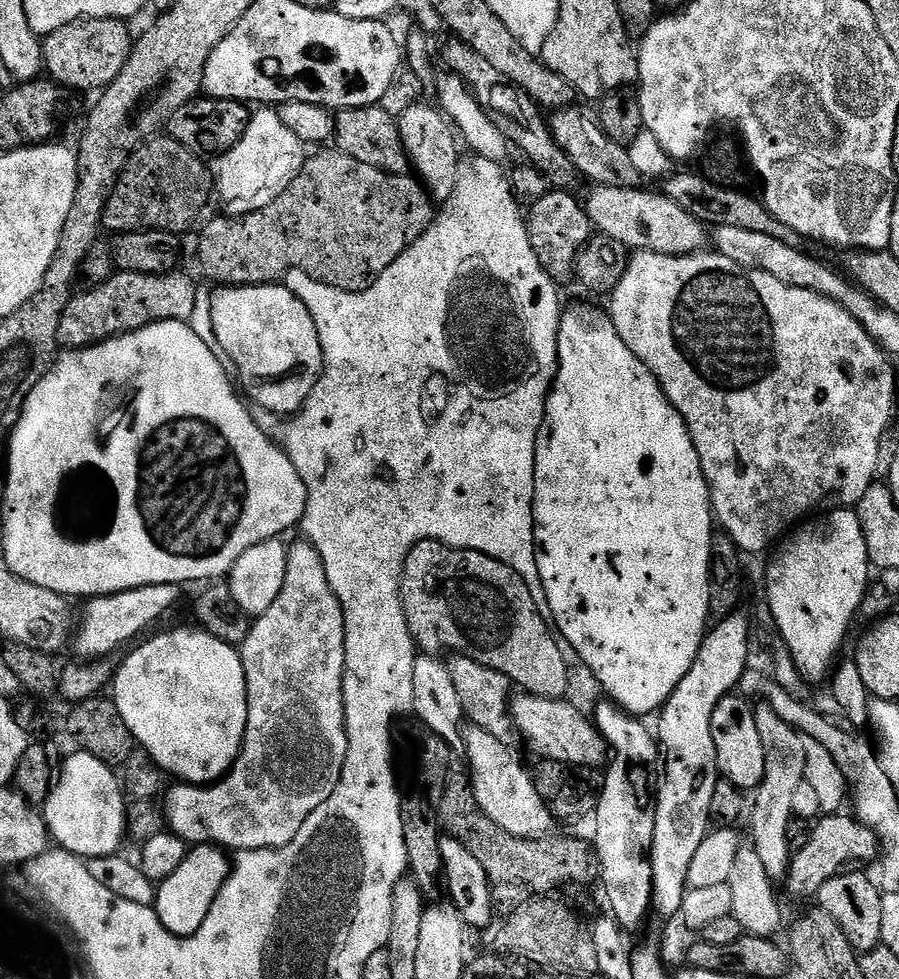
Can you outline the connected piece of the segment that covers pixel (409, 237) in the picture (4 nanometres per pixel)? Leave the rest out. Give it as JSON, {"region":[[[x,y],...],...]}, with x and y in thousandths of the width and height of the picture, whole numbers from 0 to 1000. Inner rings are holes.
{"region":[[[365,153],[353,154],[356,155],[353,159],[344,158],[339,162],[338,172],[329,179],[327,186],[323,186],[323,190],[318,195],[309,198],[309,202],[305,202],[305,206],[300,206],[300,210],[296,210],[293,215],[283,215],[278,219],[266,223],[245,219],[241,225],[236,225],[228,231],[227,238],[220,241],[220,267],[222,266],[224,276],[237,286],[237,288],[235,287],[237,291],[278,294],[286,290],[306,290],[317,282],[320,275],[330,274],[340,280],[345,280],[345,284],[349,284],[354,289],[362,290],[368,294],[375,294],[382,298],[406,298],[427,279],[429,272],[434,272],[457,249],[465,247],[465,243],[469,243],[469,239],[485,224],[487,220],[486,213],[481,213],[483,205],[462,179],[439,180],[433,176],[420,174],[416,170],[407,170],[407,165],[398,165],[398,161],[389,161],[389,157],[384,155],[377,153],[360,154]]]}

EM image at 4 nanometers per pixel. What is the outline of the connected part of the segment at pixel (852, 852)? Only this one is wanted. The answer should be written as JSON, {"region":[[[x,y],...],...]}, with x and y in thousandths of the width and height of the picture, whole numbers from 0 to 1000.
{"region":[[[931,831],[931,832],[913,832],[911,837],[907,839],[902,843],[903,851],[899,854],[899,859],[895,860],[894,863],[891,864],[890,867],[884,867],[883,873],[880,875],[879,882],[877,884],[877,889],[874,892],[874,900],[877,899],[877,907],[879,910],[882,911],[883,914],[887,915],[888,918],[894,919],[898,917],[907,917],[910,913],[910,909],[914,909],[914,905],[919,901],[923,901],[923,897],[928,897],[929,895],[935,895],[937,893],[941,893],[942,891],[954,891],[961,888],[964,888],[964,883],[972,884],[976,882],[977,875],[980,873],[980,864],[979,864],[979,856],[978,854],[974,854],[973,851],[968,849],[961,842],[957,842],[956,839],[952,837],[952,835],[948,831],[942,831],[942,834],[939,834],[940,831]]]}

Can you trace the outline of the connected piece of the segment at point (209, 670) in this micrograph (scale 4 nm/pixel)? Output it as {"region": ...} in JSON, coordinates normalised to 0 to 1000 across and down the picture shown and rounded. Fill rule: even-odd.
{"region":[[[212,640],[191,641],[175,650],[166,649],[161,658],[152,657],[148,666],[132,675],[122,711],[152,761],[169,771],[177,784],[188,794],[196,793],[191,795],[197,798],[226,803],[239,801],[258,788],[274,750],[276,710],[266,665],[221,640]]]}

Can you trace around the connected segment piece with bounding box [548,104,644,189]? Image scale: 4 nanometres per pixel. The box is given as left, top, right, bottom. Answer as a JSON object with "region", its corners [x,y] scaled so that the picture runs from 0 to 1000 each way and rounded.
{"region":[[[635,106],[627,111],[620,111],[610,123],[614,140],[621,145],[622,151],[635,161],[642,177],[656,182],[657,187],[666,191],[694,193],[713,191],[716,183],[706,173],[697,150],[683,145],[669,133],[666,124],[654,120],[653,112],[643,107]]]}

